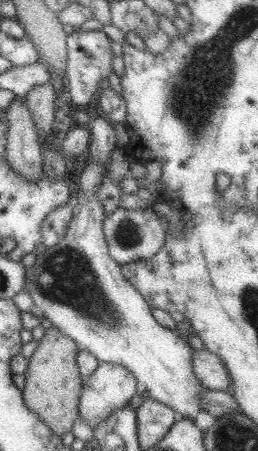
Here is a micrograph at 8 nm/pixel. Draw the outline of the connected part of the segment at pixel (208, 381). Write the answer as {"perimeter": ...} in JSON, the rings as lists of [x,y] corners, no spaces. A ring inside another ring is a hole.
{"perimeter":[[[204,349],[192,351],[192,369],[205,389],[229,391],[228,372],[216,355]]]}

